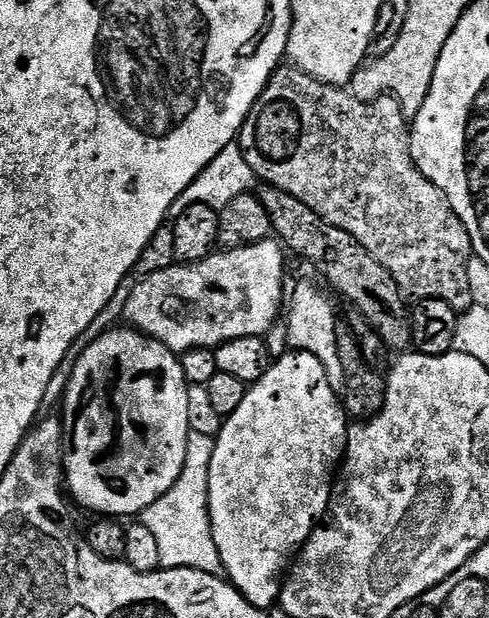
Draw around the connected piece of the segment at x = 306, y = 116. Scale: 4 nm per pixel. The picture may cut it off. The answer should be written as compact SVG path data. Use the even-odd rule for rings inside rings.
M280 68L271 75L270 82L267 83L266 88L261 92L261 96L253 104L249 116L243 122L243 129L239 131L237 145L243 150L247 169L255 175L256 179L262 180L266 185L276 186L285 192L289 192L289 196L293 196L297 200L301 200L301 204L313 208L313 212L317 212L317 216L321 216L321 220L349 232L349 236L357 239L387 269L389 276L393 276L393 280L397 280L397 288L403 293L404 298L415 302L424 302L427 298L445 300L445 304L449 304L456 312L471 309L473 303L469 292L467 265L473 257L473 251L469 232L465 228L465 224L461 224L461 220L453 212L453 208L445 195L417 168L417 164L411 155L409 120L403 115L401 104L396 98L388 96L372 102L362 102L354 98L346 89L337 86L325 86L322 82L316 82L315 79L307 77L306 74L298 73L294 69Z

